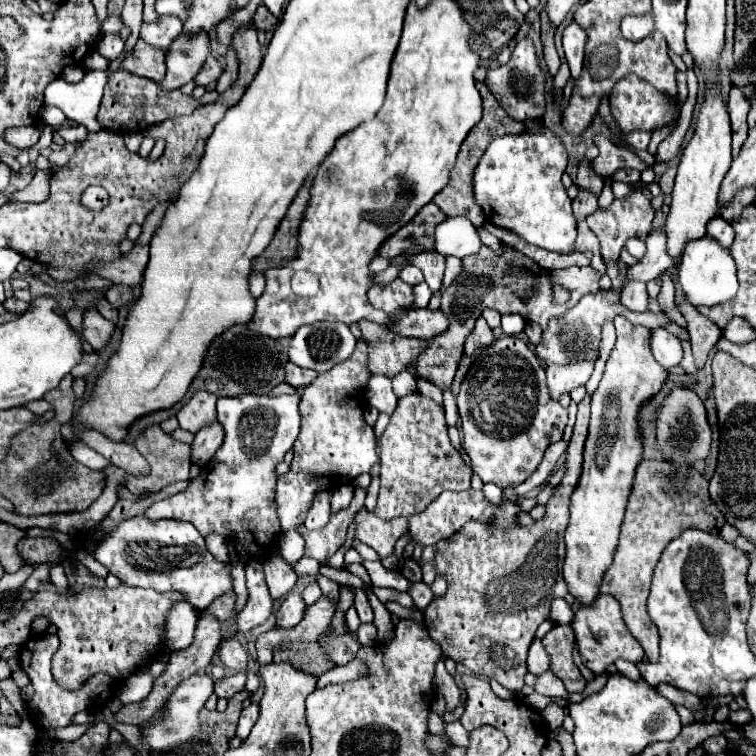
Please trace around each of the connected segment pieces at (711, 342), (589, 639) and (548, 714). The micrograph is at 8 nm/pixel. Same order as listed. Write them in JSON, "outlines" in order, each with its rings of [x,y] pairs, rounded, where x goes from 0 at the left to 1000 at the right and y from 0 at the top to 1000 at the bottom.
{"outlines":[[[[885,354],[882,358],[889,364],[893,373],[896,402],[898,402],[898,410],[901,410],[909,426],[909,439],[911,439],[911,447],[914,447],[914,455],[917,455],[919,479],[922,479],[925,487],[930,487],[930,481],[933,481],[940,460],[946,460],[946,455],[955,446],[955,437],[946,426],[935,423],[930,415],[906,397],[903,385],[896,376],[896,356]]],[[[792,786],[787,791],[787,796],[782,796],[776,802],[769,802],[761,810],[761,820],[758,820],[755,828],[758,828],[761,844],[763,844],[769,876],[784,892],[798,892],[803,886],[803,881],[808,881],[819,870],[832,873],[837,878],[845,878],[853,870],[853,862],[851,862],[848,852],[835,841],[835,836],[829,833],[824,817],[821,817],[819,796],[806,786]]],[[[734,930],[724,933],[716,942],[716,947],[729,966],[739,963],[747,950],[745,935]]]]}

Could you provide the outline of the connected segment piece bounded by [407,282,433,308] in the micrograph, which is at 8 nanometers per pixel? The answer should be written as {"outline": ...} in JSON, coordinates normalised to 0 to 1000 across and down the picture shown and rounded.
{"outline":[[[562,373],[552,376],[552,378],[546,381],[546,386],[549,386],[549,397],[546,397],[546,402],[538,405],[538,407],[565,407],[567,394],[570,394],[570,389],[573,389],[570,384],[565,384],[565,376],[562,376]]]}

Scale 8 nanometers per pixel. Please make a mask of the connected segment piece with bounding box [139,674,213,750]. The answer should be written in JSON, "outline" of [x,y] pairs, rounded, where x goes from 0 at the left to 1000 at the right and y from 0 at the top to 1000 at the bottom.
{"outline":[[[255,892],[247,899],[242,899],[229,918],[221,923],[221,931],[216,937],[216,944],[210,950],[200,950],[189,960],[184,960],[187,979],[197,987],[197,992],[221,992],[221,989],[237,989],[239,984],[255,979],[266,968],[263,942],[271,937],[274,923],[282,918],[282,899],[274,892]]]}

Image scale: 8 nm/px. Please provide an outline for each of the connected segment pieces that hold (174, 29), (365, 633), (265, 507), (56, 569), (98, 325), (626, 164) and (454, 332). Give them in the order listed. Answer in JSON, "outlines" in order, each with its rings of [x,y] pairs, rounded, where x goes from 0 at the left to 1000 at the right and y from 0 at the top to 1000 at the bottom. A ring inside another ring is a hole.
{"outlines":[[[[213,21],[208,30],[189,30],[185,50],[205,63],[221,63],[242,40],[242,29],[231,21]]],[[[478,825],[478,831],[472,833],[472,841],[480,852],[493,852],[499,847],[499,836],[493,825]]],[[[398,516],[377,524],[321,521],[290,526],[287,556],[298,569],[295,590],[284,598],[266,627],[253,635],[247,648],[200,667],[189,680],[200,690],[213,685],[247,688],[266,704],[266,709],[274,709],[276,704],[313,706],[313,712],[327,722],[329,741],[324,746],[324,757],[329,794],[313,815],[316,833],[335,833],[361,812],[361,791],[351,772],[345,743],[351,738],[348,728],[358,728],[356,720],[361,717],[361,704],[372,701],[364,677],[366,630],[361,622],[398,571],[396,529]]],[[[70,746],[66,757],[66,766],[75,776],[87,778],[91,775],[85,751],[78,746]]],[[[120,405],[110,418],[110,447],[123,458],[123,463],[134,463],[147,452],[152,431],[139,423],[126,405]]],[[[792,175],[787,177],[787,190],[792,196],[792,206],[784,212],[784,225],[795,233],[808,233],[819,222],[840,222],[845,228],[851,228],[856,222],[856,217],[837,198],[811,190]]],[[[636,325],[636,331],[628,339],[618,339],[610,347],[612,357],[610,362],[604,362],[604,368],[597,373],[594,381],[586,381],[583,405],[581,405],[594,423],[594,434],[591,439],[575,444],[575,450],[567,450],[565,460],[560,463],[560,471],[554,471],[552,476],[552,497],[570,503],[581,513],[594,511],[599,505],[599,497],[612,471],[612,455],[623,442],[628,423],[636,418],[636,410],[655,407],[663,415],[681,413],[689,415],[694,426],[708,426],[716,434],[724,434],[729,421],[745,418],[745,413],[758,407],[774,389],[792,386],[792,360],[787,360],[784,354],[755,352],[747,357],[724,357],[676,325],[665,325],[663,336],[652,333],[647,325]],[[731,376],[753,381],[755,397],[750,402],[745,405],[729,402]]]]}

